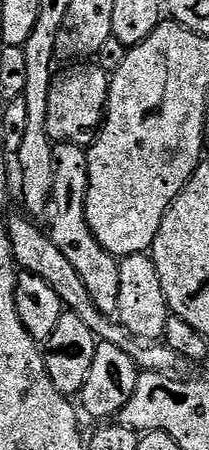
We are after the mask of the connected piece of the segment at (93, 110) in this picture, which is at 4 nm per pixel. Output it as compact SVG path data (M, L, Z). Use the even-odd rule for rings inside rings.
M78 62L64 72L59 71L49 88L47 129L54 143L72 142L87 145L90 136L105 119L107 96L110 94L110 76L94 62Z

